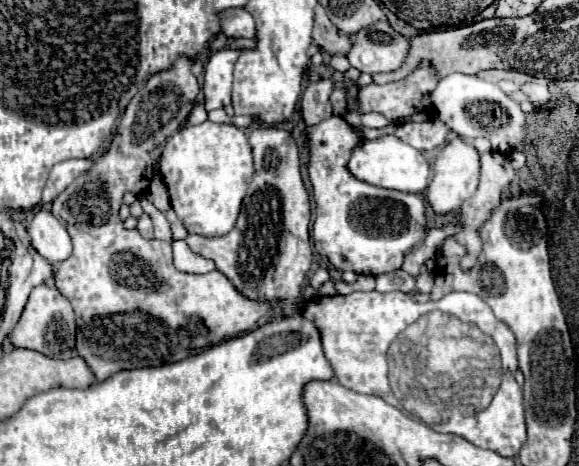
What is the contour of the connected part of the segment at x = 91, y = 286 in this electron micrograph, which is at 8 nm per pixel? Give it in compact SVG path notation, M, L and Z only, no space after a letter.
M178 56L172 68L150 76L146 86L126 106L120 120L120 134L116 134L110 150L96 160L92 172L86 172L84 176L80 176L80 180L74 180L52 202L52 214L66 224L74 244L74 254L56 270L56 288L64 298L68 298L76 312L76 352L84 358L98 382L106 380L118 370L160 366L184 360L194 350L250 332L270 318L270 306L266 302L244 300L244 296L240 296L240 292L236 292L236 288L228 284L228 278L224 274L216 270L208 274L178 272L172 264L172 248L168 242L144 240L136 228L124 228L122 220L118 218L118 204L122 204L124 192L142 192L150 186L150 180L154 176L154 158L148 152L160 148L174 132L184 126L198 98L200 86L190 68L192 62L186 56Z

